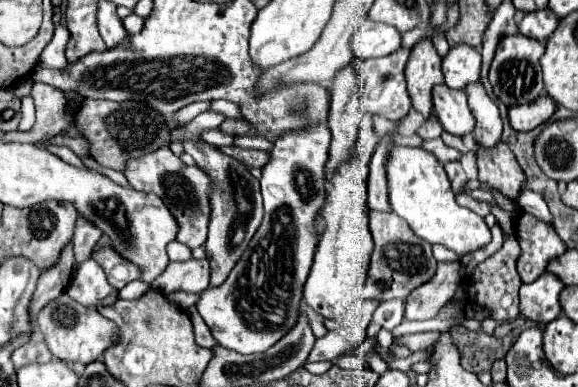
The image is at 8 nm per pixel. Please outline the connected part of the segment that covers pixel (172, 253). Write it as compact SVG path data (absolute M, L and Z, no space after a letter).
M173 240L169 246L167 246L167 254L169 254L169 258L175 262L183 262L183 260L189 260L191 258L191 248L189 246L185 246L185 244L181 244L181 242L177 242L177 240Z

